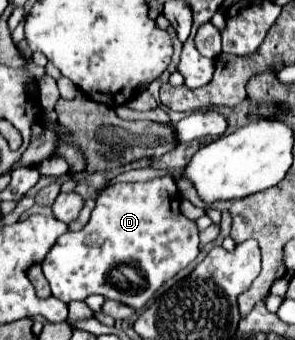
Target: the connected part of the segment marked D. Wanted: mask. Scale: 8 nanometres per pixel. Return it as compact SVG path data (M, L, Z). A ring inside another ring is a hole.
M170 176L150 182L112 184L102 190L96 198L96 208L92 210L88 224L78 232L68 230L62 234L42 264L42 272L52 288L52 296L68 304L72 300L86 300L90 294L102 294L104 298L124 302L136 310L144 308L166 280L176 276L198 256L198 226L196 222L190 222L186 216L182 216L178 206L180 192ZM124 268L132 268L138 274L138 280L134 282L124 276Z

